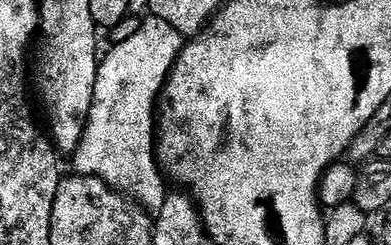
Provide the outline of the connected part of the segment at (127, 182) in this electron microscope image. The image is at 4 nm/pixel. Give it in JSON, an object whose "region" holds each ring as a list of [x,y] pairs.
{"region":[[[158,17],[146,18],[131,39],[112,46],[110,53],[100,58],[91,115],[71,161],[80,176],[97,177],[116,193],[136,201],[146,213],[155,215],[167,196],[167,177],[155,152],[159,98],[181,54],[183,38]]]}

